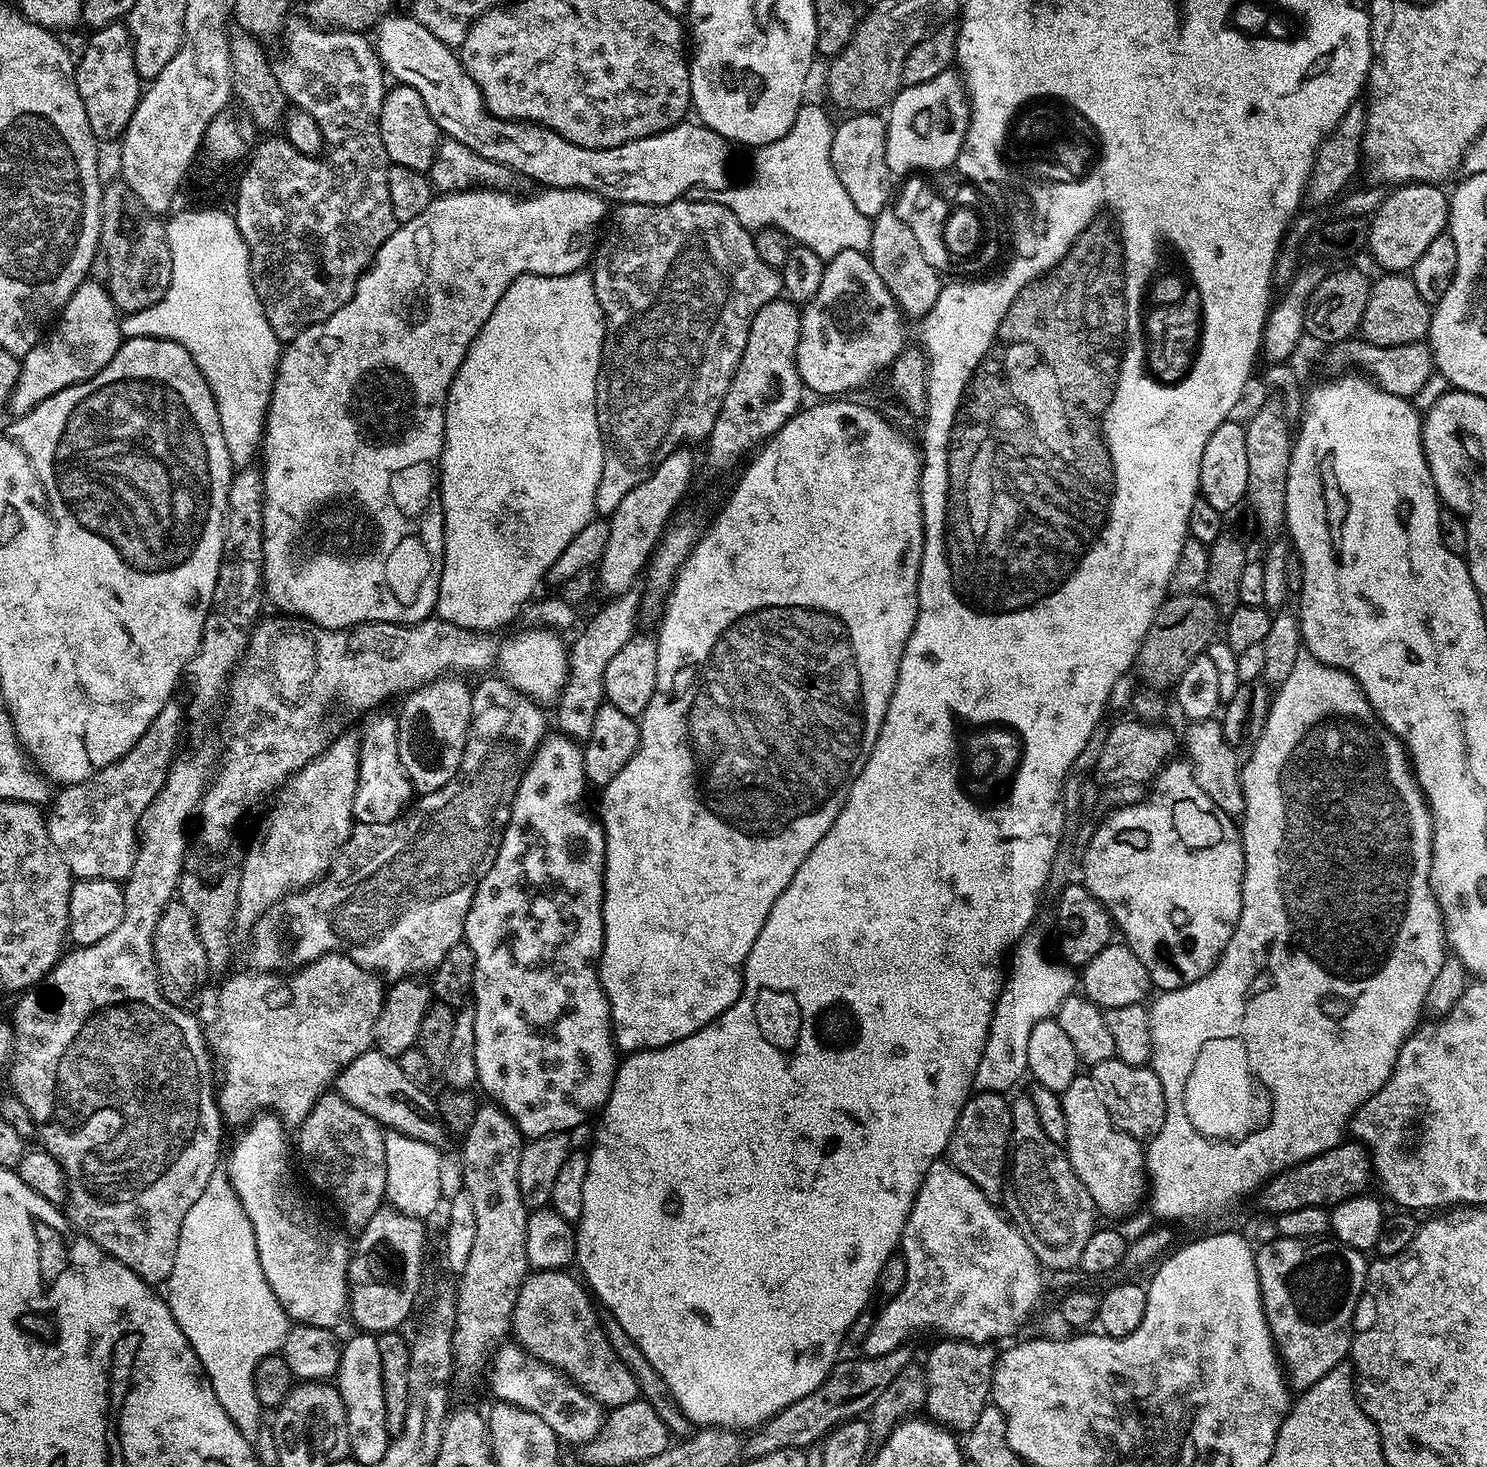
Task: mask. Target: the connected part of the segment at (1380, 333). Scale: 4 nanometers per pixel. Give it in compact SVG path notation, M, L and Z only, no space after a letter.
M1380 274L1371 281L1371 292L1359 327L1363 339L1380 347L1416 344L1427 337L1431 325L1432 308L1424 301L1422 294L1414 290L1411 275Z

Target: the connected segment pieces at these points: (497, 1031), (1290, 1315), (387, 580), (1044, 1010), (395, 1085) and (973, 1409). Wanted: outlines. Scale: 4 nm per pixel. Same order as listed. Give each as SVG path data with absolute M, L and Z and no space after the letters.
M565 734L545 735L544 739L536 747L536 752L533 753L532 759L528 761L528 766L524 770L524 777L520 779L520 785L516 790L516 796L512 800L510 818L508 824L504 828L504 837L500 843L498 850L498 858L494 858L494 862L490 866L490 870L486 870L486 874L480 879L478 890L472 899L470 910L466 914L466 922L464 923L464 940L470 946L470 950L474 950L474 958L476 965L474 966L474 982L472 983L471 995L476 996L474 1007L476 1009L476 1017L474 1018L474 1062L476 1063L476 1079L479 1087L484 1087L484 1092L491 1103L503 1108L504 1113L513 1120L518 1126L520 1135L525 1138L535 1138L537 1136L548 1136L552 1132L567 1132L569 1133L574 1126L579 1123L591 1121L603 1109L604 1103L610 1098L610 1090L612 1083L616 1077L616 1069L618 1067L618 1049L612 1031L612 1011L610 1010L610 1002L604 993L604 987L600 981L600 955L604 949L604 859L606 858L606 842L604 841L604 825L599 819L596 820L592 816L587 816L584 813L584 808L580 803L584 800L584 788L586 789L586 781L584 778L584 749L571 736Z
M1277 1238L1268 1244L1259 1245L1256 1274L1260 1280L1260 1305L1264 1308L1264 1318L1276 1346L1286 1384L1293 1393L1306 1391L1314 1386L1314 1382L1318 1382L1318 1378L1345 1363L1352 1346L1352 1319L1356 1316L1356 1303L1360 1295L1366 1292L1368 1265L1365 1253L1341 1244L1335 1238Z
M580 188L540 190L537 196L532 196L529 200L515 200L514 197L508 195L512 194L504 190L469 190L437 195L430 202L430 206L426 206L426 210L422 210L422 214L418 214L418 218L410 218L410 222L400 224L396 232L390 234L390 238L386 238L386 242L378 250L372 267L360 276L360 280L356 284L356 293L353 294L352 300L346 302L346 306L342 306L342 310L330 314L330 318L326 318L321 324L310 326L306 330L302 330L302 334L298 334L293 340L287 341L280 357L280 363L276 365L276 381L272 387L272 398L268 401L268 419L264 422L264 442L262 445L262 460L264 456L264 464L262 463L264 474L264 590L267 599L269 601L272 599L280 607L277 609L281 613L293 618L313 620L319 628L330 628L333 630L351 630L357 624L369 622L415 626L420 621L427 620L433 615L436 599L438 598L438 586L442 578L442 566L444 565L444 511L440 505L438 465L440 455L444 453L444 407L448 401L448 387L452 385L454 374L458 370L458 366L462 362L470 342L474 342L474 338L478 334L478 330L482 330L486 318L490 318L490 314L494 314L494 306L500 301L504 291L519 276L525 274L529 276L569 276L572 272L581 271L594 255L594 236L592 240L592 231L596 227L598 227L597 229L601 227L602 221L606 216L606 208L604 212L604 207L606 207L604 197L597 196L595 192L584 192Z
M1021 939L1011 953L1010 975L1005 979L992 1015L986 1050L976 1071L975 1087L982 1092L1007 1093L1007 1088L1014 1087L1026 1076L1026 1046L1030 1043L1030 1030L1034 1030L1040 1020L1053 1019L1062 1001L1073 995L1078 988L1077 973L1069 965L1047 960L1043 946L1036 940L1028 939Z
M375 1050L364 1052L354 1062L347 1064L334 1081L335 1091L346 1098L358 1110L370 1114L385 1129L401 1132L415 1140L427 1144L443 1145L446 1128L435 1115L438 1104L424 1093L425 1089L403 1073L398 1059L382 1054Z
M941 1339L928 1352L928 1361L923 1361L926 1382L927 1415L941 1428L956 1434L967 1434L978 1422L978 1414L990 1402L992 1369L996 1366L997 1349L991 1343L972 1344L969 1340Z

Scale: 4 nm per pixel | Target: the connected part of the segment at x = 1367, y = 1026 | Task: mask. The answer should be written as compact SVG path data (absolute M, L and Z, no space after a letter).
M1301 651L1298 662L1294 662L1294 670L1275 689L1272 697L1272 711L1268 714L1268 721L1257 738L1251 745L1240 769L1240 788L1244 791L1244 814L1242 817L1242 839L1244 842L1244 885L1242 886L1242 910L1238 918L1238 926L1226 946L1226 950L1220 955L1220 960L1215 968L1210 970L1198 982L1190 982L1178 990L1160 992L1157 1000L1150 1004L1150 1038L1152 1039L1152 1059L1150 1067L1158 1074L1158 1082L1162 1082L1162 1090L1166 1098L1166 1122L1162 1122L1162 1130L1146 1144L1146 1176L1150 1181L1150 1200L1152 1196L1152 1208L1164 1220L1208 1220L1219 1212L1224 1212L1235 1200L1243 1196L1255 1193L1264 1187L1272 1177L1279 1172L1286 1171L1303 1160L1314 1158L1326 1150L1336 1148L1345 1139L1350 1128L1350 1121L1357 1110L1366 1103L1371 1096L1390 1078L1390 1074L1396 1065L1396 1059L1400 1053L1400 1047L1408 1041L1409 1036L1417 1031L1421 1023L1420 1016L1424 1012L1424 999L1426 990L1430 990L1434 977L1438 970L1442 970L1442 962L1446 958L1446 937L1444 934L1444 919L1440 917L1440 907L1432 893L1432 886L1428 883L1430 878L1430 866L1432 865L1432 814L1428 811L1428 801L1424 799L1420 785L1416 783L1416 777L1410 767L1410 757L1405 745L1391 732L1381 720L1376 717L1375 710L1370 702L1364 697L1364 691L1358 686L1358 682L1348 673L1332 668L1329 664L1323 664L1312 653Z

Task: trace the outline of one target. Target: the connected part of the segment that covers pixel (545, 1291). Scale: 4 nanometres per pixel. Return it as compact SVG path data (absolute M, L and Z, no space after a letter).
M536 1270L525 1278L512 1311L511 1335L515 1343L529 1356L563 1372L605 1409L637 1399L634 1377L614 1354L585 1285L568 1274L564 1270Z

